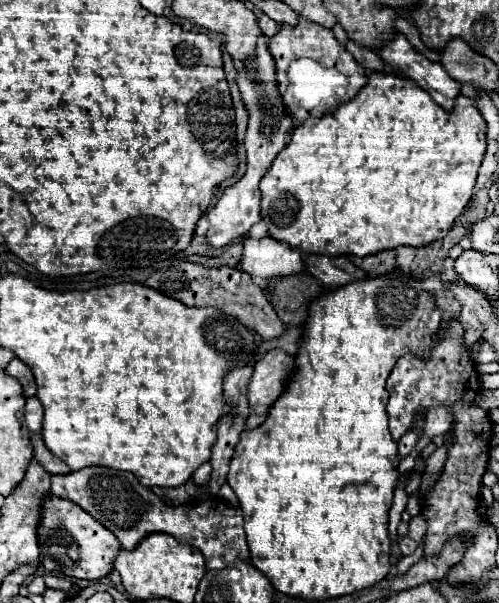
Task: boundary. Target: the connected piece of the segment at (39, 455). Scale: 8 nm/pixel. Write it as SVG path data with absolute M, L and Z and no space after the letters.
M33 434L31 436L31 442L33 442L33 456L35 460L49 472L49 474L65 474L65 472L71 472L69 466L65 466L65 462L61 462L57 456L53 456L47 446L41 442L41 434Z

